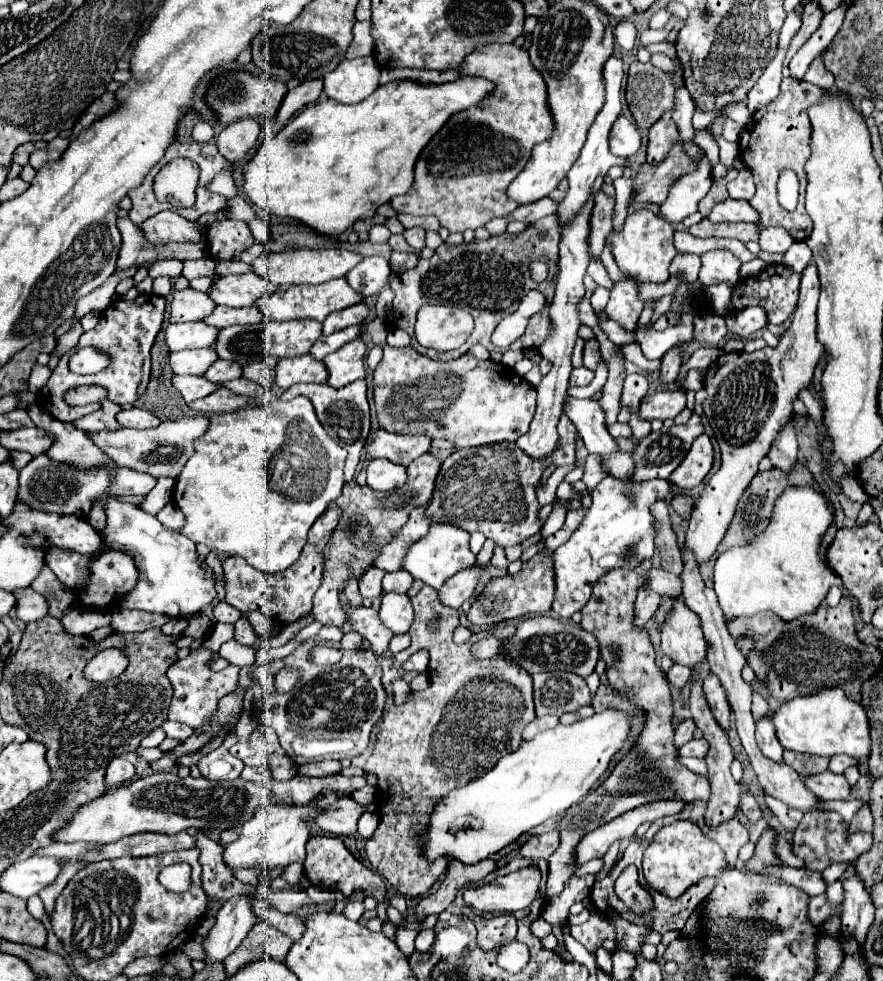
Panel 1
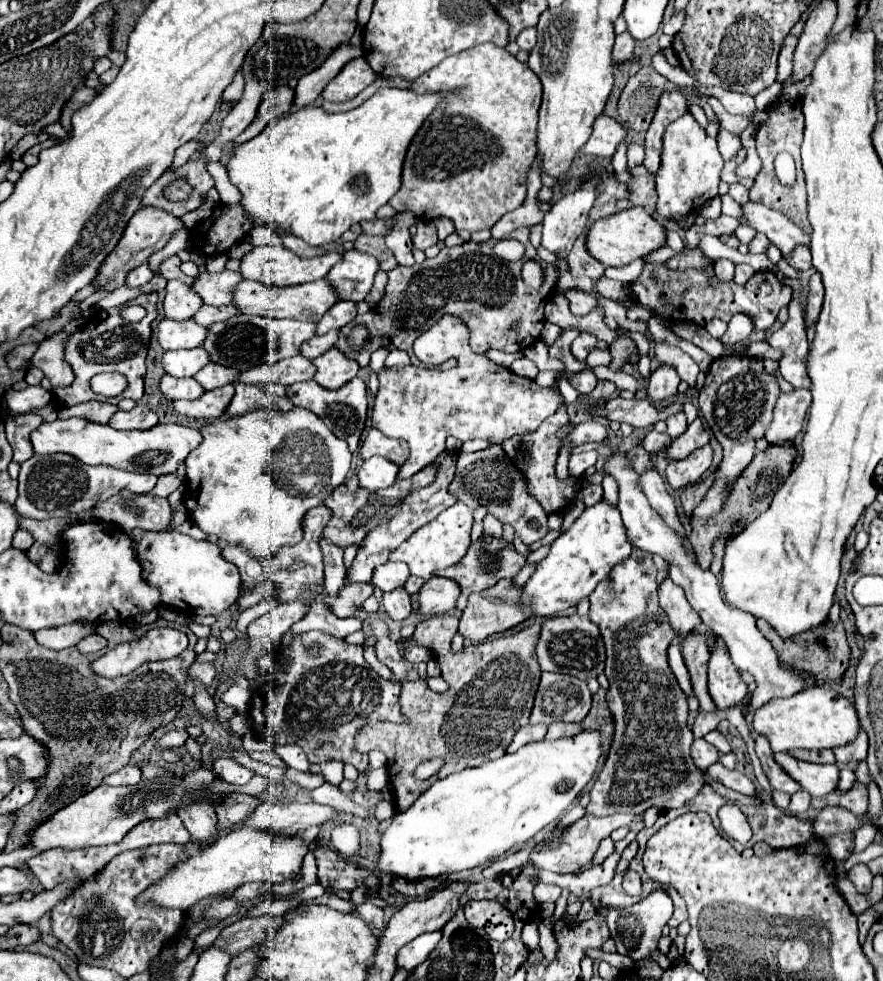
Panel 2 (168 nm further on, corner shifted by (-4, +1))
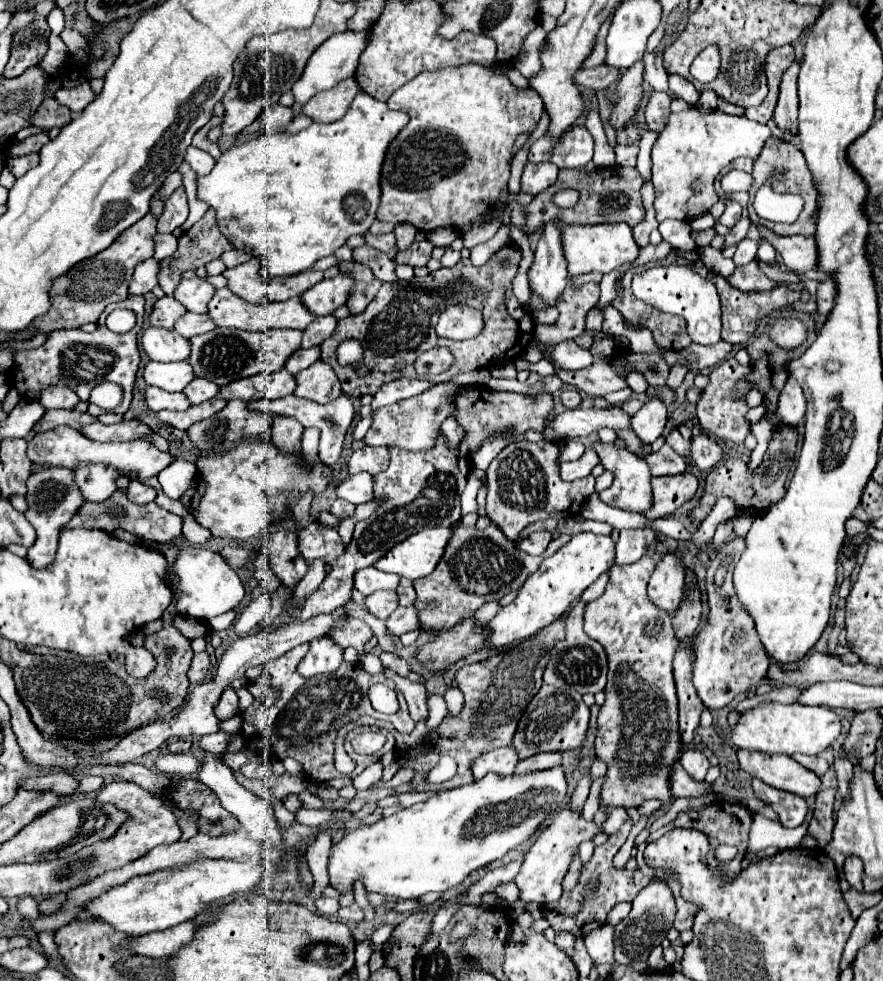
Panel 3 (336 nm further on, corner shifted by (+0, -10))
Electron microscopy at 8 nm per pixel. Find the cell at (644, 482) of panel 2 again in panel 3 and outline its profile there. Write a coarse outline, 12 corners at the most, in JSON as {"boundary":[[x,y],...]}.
{"boundary":[[596,442],[614,482],[600,500],[638,514],[652,506],[646,460]]}

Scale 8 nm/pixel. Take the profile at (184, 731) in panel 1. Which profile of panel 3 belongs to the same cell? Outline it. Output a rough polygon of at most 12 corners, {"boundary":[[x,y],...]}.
{"boundary":[[228,733],[205,735],[199,746],[214,754],[228,746]]}

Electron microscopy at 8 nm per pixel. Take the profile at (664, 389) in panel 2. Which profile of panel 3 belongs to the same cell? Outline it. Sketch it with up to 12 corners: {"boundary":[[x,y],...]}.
{"boundary":[[650,398],[632,416],[632,430],[652,444],[666,426],[668,408]]}

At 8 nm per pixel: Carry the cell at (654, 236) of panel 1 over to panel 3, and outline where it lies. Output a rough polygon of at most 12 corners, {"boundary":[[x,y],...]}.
{"boundary":[[624,222],[564,226],[568,272],[610,274],[640,246]]}

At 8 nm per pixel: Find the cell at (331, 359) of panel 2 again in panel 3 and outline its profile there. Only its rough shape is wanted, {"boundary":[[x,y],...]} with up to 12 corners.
{"boundary":[[318,360],[296,376],[298,398],[328,404],[342,394],[332,366]]}

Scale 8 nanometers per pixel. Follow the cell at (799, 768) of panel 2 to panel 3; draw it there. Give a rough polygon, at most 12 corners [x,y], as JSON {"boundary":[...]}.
{"boundary":[[738,750],[742,770],[762,782],[816,796],[820,778],[784,754]]}

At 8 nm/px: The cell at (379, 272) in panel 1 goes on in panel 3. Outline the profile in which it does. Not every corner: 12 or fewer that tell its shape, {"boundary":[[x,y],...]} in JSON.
{"boundary":[[352,274],[322,280],[302,294],[316,316],[332,314],[348,302]]}

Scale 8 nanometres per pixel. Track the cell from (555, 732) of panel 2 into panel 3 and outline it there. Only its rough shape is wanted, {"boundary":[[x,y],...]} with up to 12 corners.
{"boundary":[[540,752],[520,760],[516,774],[552,768],[562,762],[562,752]]}

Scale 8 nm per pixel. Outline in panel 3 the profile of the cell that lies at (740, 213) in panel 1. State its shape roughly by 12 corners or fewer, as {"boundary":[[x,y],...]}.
{"boundary":[[756,226],[784,264],[802,278],[826,280],[816,268],[814,236],[776,236]]}

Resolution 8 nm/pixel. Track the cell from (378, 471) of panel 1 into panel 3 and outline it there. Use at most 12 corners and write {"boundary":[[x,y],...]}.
{"boundary":[[360,472],[342,480],[338,496],[364,504],[372,496],[372,474]]}

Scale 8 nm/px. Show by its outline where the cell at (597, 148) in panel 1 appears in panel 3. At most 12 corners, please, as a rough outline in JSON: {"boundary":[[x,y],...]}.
{"boundary":[[560,220],[542,228],[530,288],[554,306],[568,266]]}

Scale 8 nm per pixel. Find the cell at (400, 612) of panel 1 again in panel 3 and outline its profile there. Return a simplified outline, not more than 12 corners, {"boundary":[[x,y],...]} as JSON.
{"boundary":[[374,592],[366,598],[370,614],[386,620],[398,608],[396,592]]}

